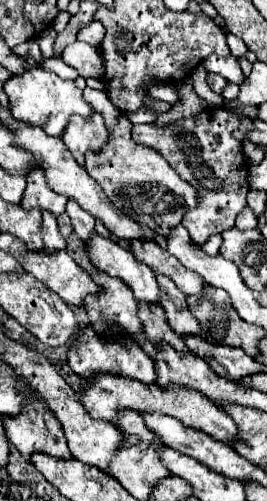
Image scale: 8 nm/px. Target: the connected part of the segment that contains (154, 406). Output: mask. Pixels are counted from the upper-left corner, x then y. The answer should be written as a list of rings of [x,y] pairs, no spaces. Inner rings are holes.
[[[99,374],[95,380],[87,382],[85,392],[81,394],[81,402],[85,404],[87,412],[93,418],[111,422],[113,426],[117,426],[117,422],[119,422],[119,410],[129,408],[129,410],[135,410],[135,412],[137,410],[139,412],[159,412],[159,414],[173,416],[181,424],[191,426],[191,428],[201,430],[201,432],[207,432],[211,438],[221,440],[229,446],[237,440],[237,424],[233,422],[233,418],[229,418],[229,414],[225,414],[225,410],[221,410],[219,406],[209,402],[209,398],[197,394],[195,390],[179,390],[177,386],[173,386],[169,390],[163,390],[155,384],[147,386],[139,380],[113,376],[113,374]]]

